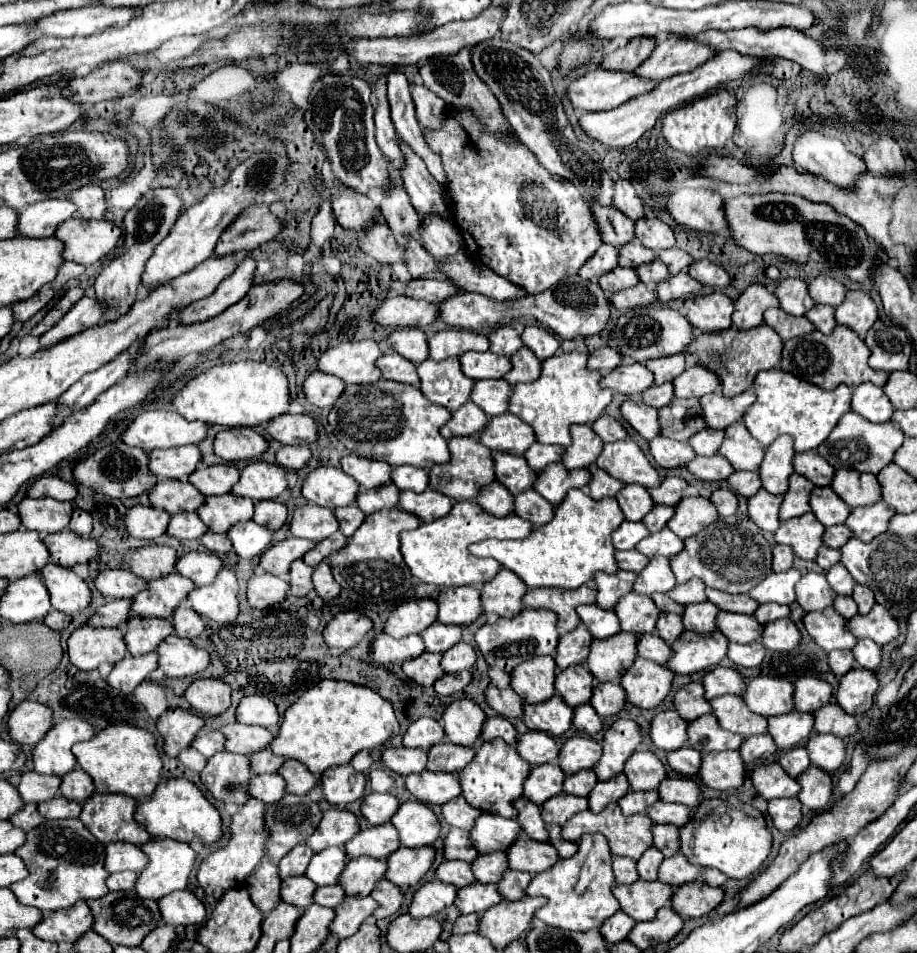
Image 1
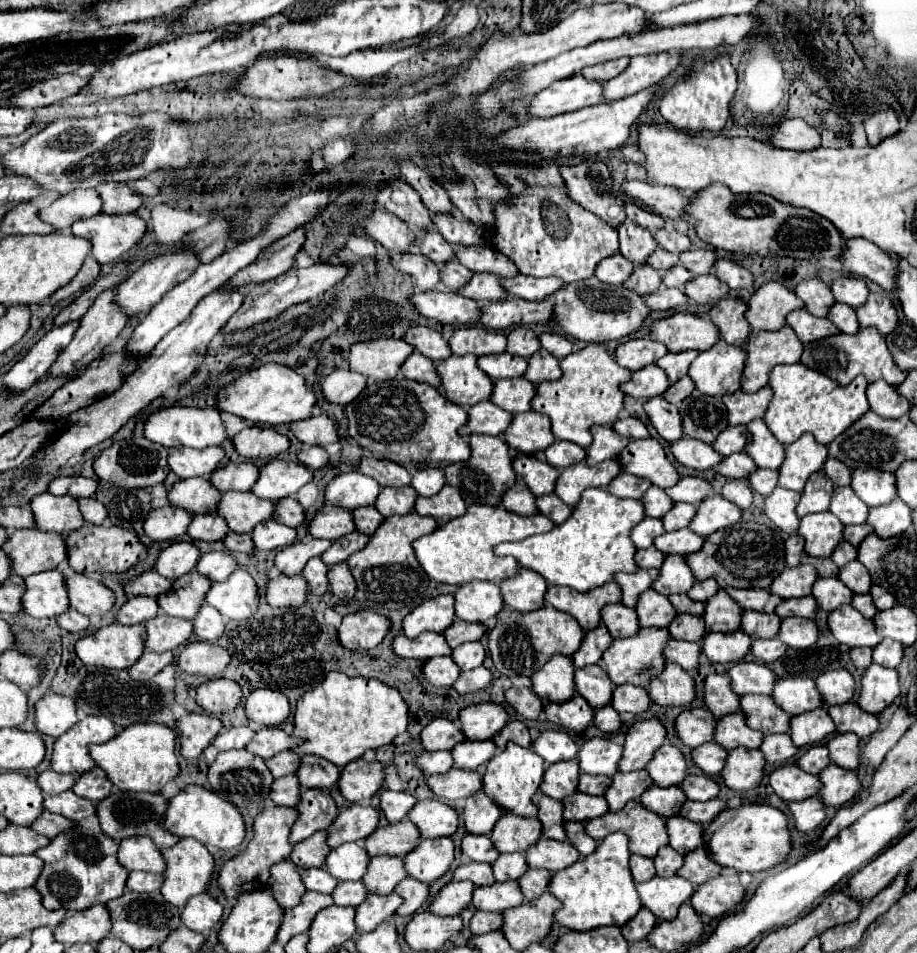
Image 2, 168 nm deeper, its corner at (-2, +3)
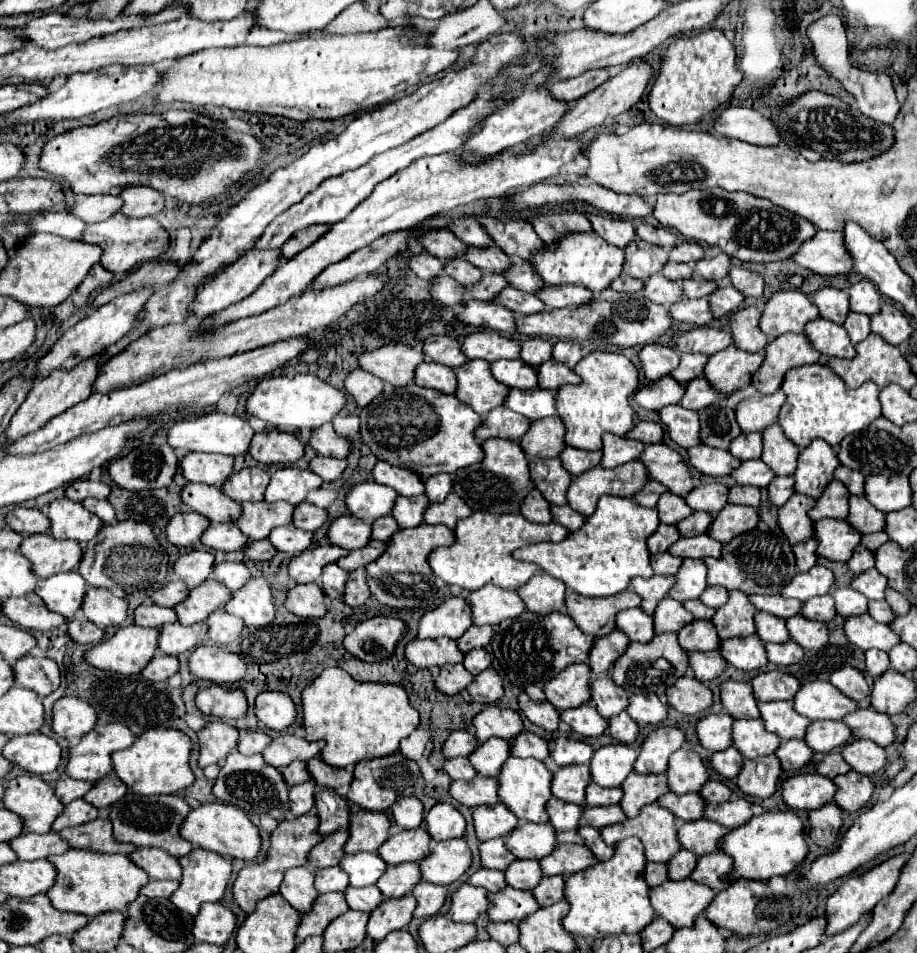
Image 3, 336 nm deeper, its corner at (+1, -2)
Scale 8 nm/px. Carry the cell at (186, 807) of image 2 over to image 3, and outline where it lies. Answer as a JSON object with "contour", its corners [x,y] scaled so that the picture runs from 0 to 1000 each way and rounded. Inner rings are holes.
{"contour":[[[221,843],[210,849],[197,868],[197,878],[204,880],[210,889],[219,889],[226,893],[241,895],[252,901],[278,901],[285,893],[285,876],[282,870],[274,864],[274,859],[261,851],[261,847],[243,845],[243,843]]]}

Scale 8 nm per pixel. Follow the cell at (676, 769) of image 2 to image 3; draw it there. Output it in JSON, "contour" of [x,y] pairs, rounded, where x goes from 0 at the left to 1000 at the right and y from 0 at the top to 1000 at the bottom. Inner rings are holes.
{"contour":[[[743,784],[736,788],[730,796],[730,828],[734,832],[762,832],[767,828],[767,822],[773,820],[775,809],[771,801],[764,796],[760,788],[754,784]]]}

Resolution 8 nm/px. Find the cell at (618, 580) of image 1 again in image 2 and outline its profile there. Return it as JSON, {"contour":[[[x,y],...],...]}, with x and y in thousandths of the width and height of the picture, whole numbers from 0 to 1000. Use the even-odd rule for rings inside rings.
{"contour":[[[696,596],[689,602],[670,602],[670,611],[678,615],[678,634],[691,638],[696,625],[709,617],[715,604],[718,598],[700,598],[700,596]]]}

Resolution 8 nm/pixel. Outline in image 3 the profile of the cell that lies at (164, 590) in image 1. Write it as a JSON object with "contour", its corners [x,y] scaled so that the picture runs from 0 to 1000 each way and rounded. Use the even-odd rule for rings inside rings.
{"contour":[[[228,608],[217,616],[208,618],[206,626],[191,637],[195,645],[195,654],[210,656],[210,654],[224,652],[226,645],[230,645],[237,637],[243,637],[248,629],[252,629],[252,618]]]}

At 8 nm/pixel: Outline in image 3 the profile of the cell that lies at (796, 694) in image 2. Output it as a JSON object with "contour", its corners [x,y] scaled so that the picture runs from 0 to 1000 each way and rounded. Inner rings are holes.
{"contour":[[[887,715],[871,723],[867,729],[867,746],[882,754],[911,754],[917,757],[924,748],[932,746],[935,736],[921,731],[904,715]]]}

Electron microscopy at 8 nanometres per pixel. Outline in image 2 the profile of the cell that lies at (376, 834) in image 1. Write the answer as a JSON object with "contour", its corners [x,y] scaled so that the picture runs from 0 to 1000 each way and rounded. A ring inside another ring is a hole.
{"contour":[[[443,858],[434,865],[423,865],[408,871],[408,875],[403,875],[403,879],[397,881],[397,892],[403,898],[423,896],[441,900],[447,892],[456,888],[456,884],[458,884],[456,869]]]}

